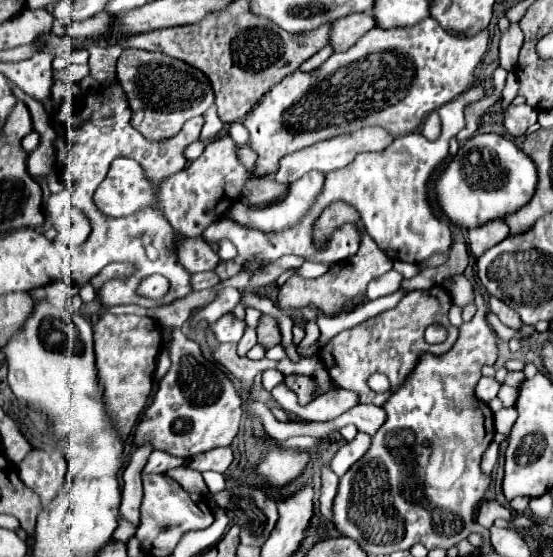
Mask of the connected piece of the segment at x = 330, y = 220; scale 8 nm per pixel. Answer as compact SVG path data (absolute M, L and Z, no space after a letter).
M344 202L330 204L322 212L320 220L316 222L316 230L314 230L314 243L316 246L324 247L330 238L330 232L334 228L338 228L340 224L344 224L344 222L354 222L358 228L362 228L362 222L358 220L358 214L356 214L356 210L352 206L348 206Z

